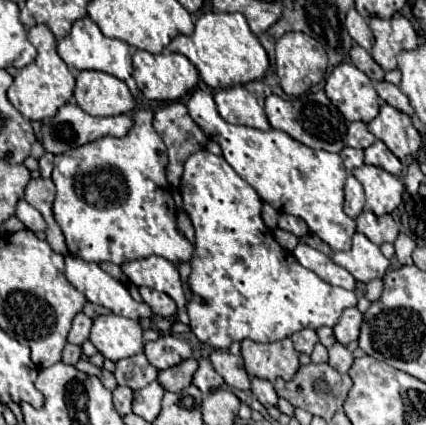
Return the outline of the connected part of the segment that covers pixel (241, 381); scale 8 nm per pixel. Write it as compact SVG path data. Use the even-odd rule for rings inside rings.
M214 350L210 354L210 360L214 364L214 370L224 378L224 382L230 388L238 390L250 390L250 376L244 370L242 356L234 356L226 350Z

